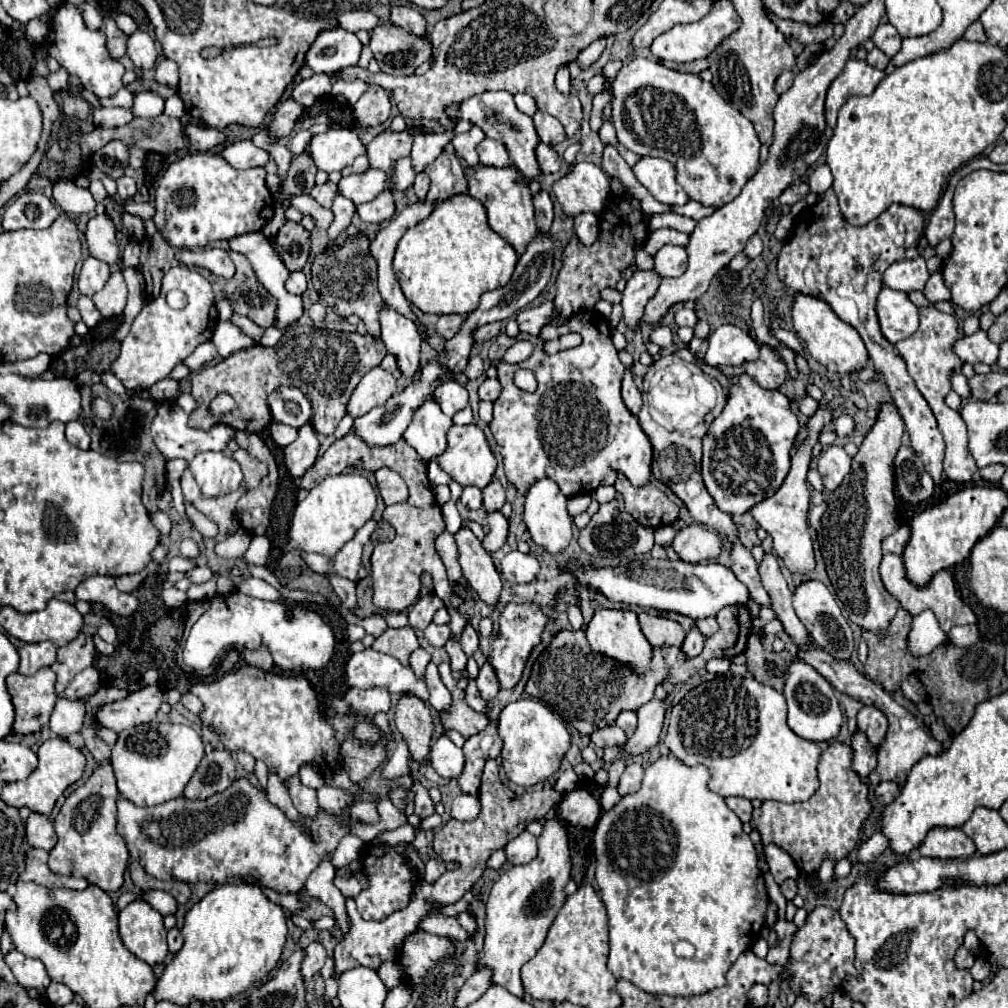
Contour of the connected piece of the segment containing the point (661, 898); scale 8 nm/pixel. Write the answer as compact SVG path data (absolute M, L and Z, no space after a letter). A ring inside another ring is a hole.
M672 753L662 755L654 763L650 763L644 771L642 787L636 793L624 795L610 811L604 811L596 823L594 831L594 855L596 855L596 883L600 887L600 897L608 909L608 969L616 975L616 979L628 979L636 987L646 993L666 993L666 995L700 995L704 991L712 991L724 985L724 977L728 967L758 939L758 933L764 925L764 915L768 907L768 893L764 889L764 877L758 869L758 855L750 841L750 835L744 833L740 819L728 805L724 797L712 793L708 789L710 771L704 765L684 765Z

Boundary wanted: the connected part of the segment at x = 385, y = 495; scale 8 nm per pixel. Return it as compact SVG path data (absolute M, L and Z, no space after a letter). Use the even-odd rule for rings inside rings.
M386 467L378 469L376 481L378 481L378 489L380 489L380 495L386 505L404 503L408 499L408 487L406 487L404 479L398 473L394 473L392 469L386 469Z

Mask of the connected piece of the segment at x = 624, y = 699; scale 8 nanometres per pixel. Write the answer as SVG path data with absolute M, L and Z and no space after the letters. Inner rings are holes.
M730 605L730 607L724 607L720 611L720 629L710 635L706 639L706 645L704 645L704 651L692 659L686 659L684 651L680 647L652 647L652 659L650 659L650 667L646 673L638 675L630 665L624 665L612 657L606 657L602 653L596 653L590 649L588 641L586 641L586 635L582 629L578 631L558 631L554 637L552 637L552 643L540 653L540 657L534 661L532 665L532 673L530 673L530 679L526 683L526 693L536 699L542 699L554 713L558 713L564 721L572 723L580 733L584 735L590 735L592 731L596 731L596 727L606 727L610 723L616 721L618 713L624 709L624 711L638 711L644 703L648 703L654 695L654 689L656 685L660 685L666 677L670 677L672 683L684 683L688 677L692 677L698 669L702 669L710 659L714 657L734 657L738 655L740 651L744 653L746 649L746 641L748 641L748 635L752 631L752 619L750 619L750 611L746 605Z

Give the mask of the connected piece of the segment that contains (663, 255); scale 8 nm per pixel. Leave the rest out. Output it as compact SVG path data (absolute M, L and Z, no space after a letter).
M664 245L654 255L654 267L662 277L680 277L686 271L686 265L688 265L686 247Z

